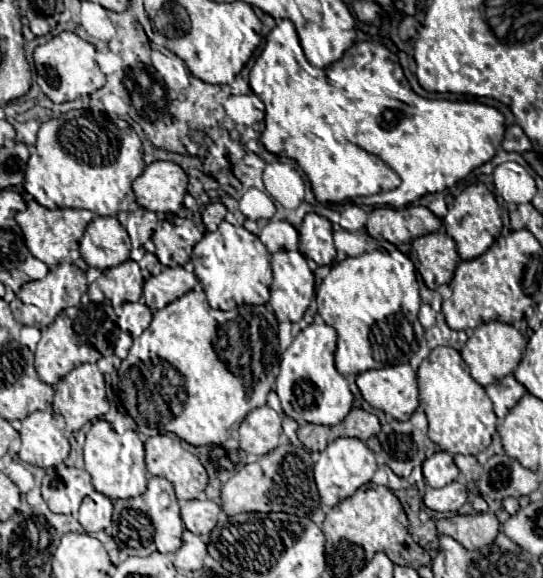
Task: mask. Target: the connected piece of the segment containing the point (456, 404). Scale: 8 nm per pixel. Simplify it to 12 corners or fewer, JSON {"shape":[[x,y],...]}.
{"shape":[[453,347],[417,369],[429,439],[481,453],[497,417]]}

